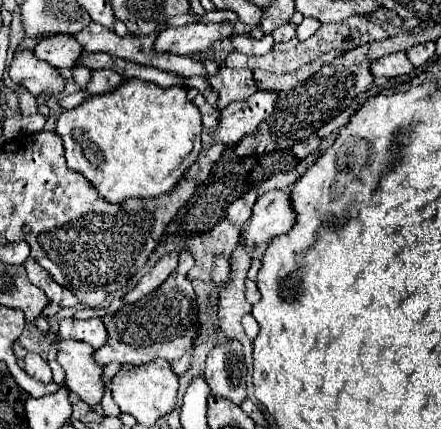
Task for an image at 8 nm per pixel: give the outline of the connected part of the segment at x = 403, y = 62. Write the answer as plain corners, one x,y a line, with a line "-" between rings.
398,51
398,53
390,53
390,55
384,55
376,61
370,63
370,73
378,79
378,77
386,77
386,79
392,79
392,77
402,77
402,75
410,75
414,71
414,67
410,65
408,57
404,51

